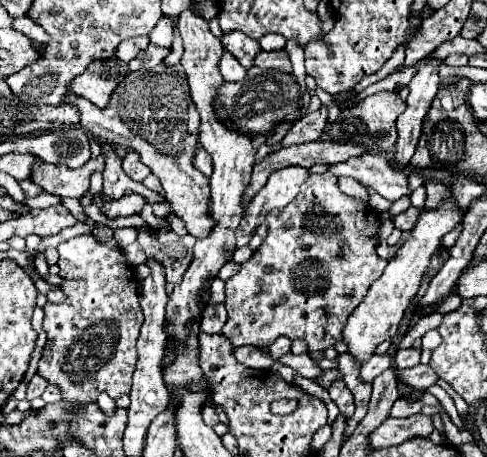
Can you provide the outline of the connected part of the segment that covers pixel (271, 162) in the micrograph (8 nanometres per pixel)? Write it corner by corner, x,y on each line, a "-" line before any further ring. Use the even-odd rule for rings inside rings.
312,141
312,143
282,147
280,151
266,155
262,161
258,161
254,165
252,183
250,183
250,189
246,191
246,203
260,191
260,187
266,183
266,179
272,171
284,169
290,165
312,167
316,163
326,163
326,165
340,163
352,155
362,155
362,153
364,153
364,147
334,143
334,141

